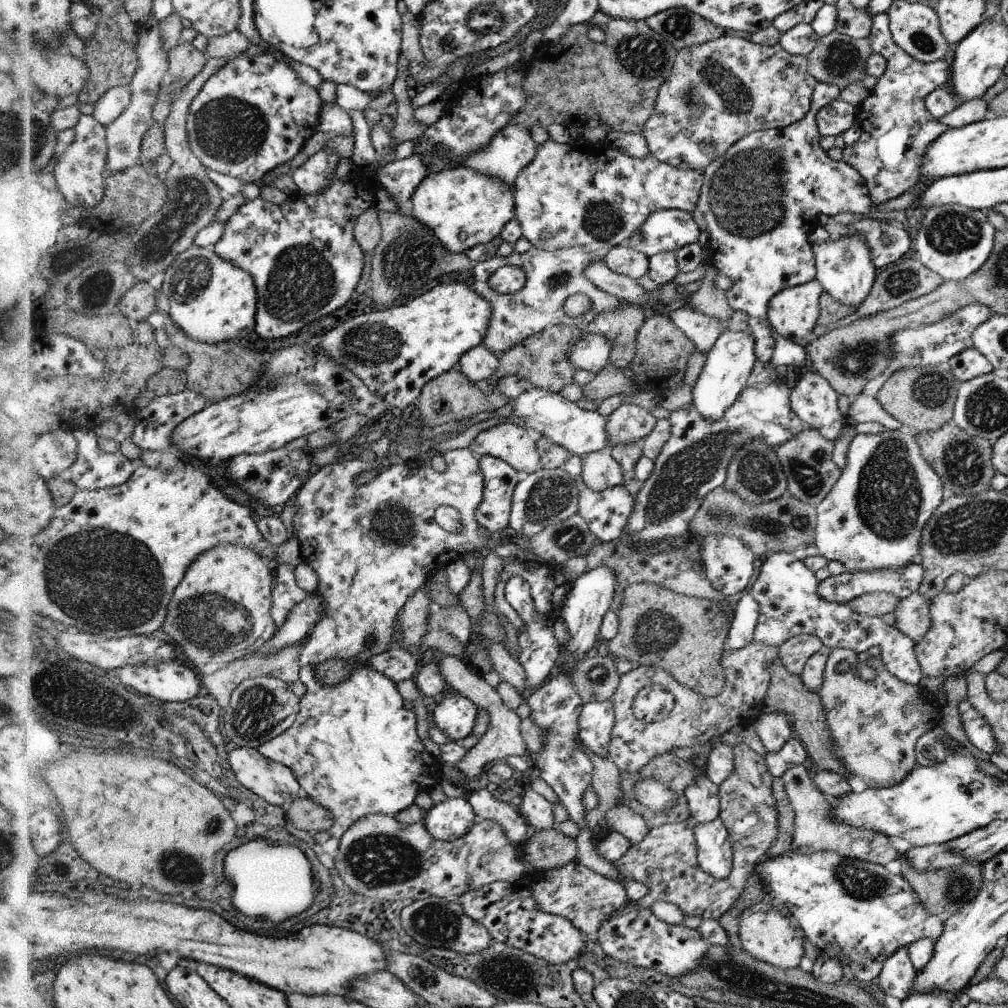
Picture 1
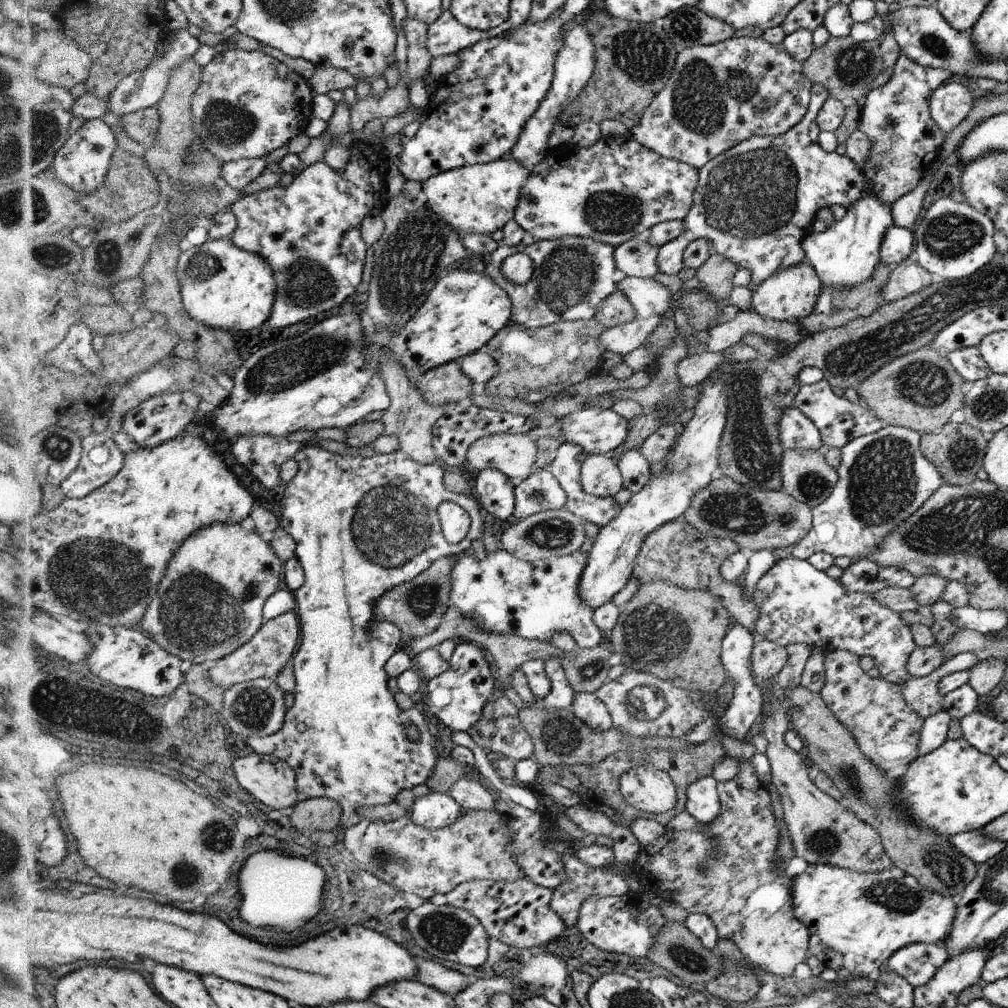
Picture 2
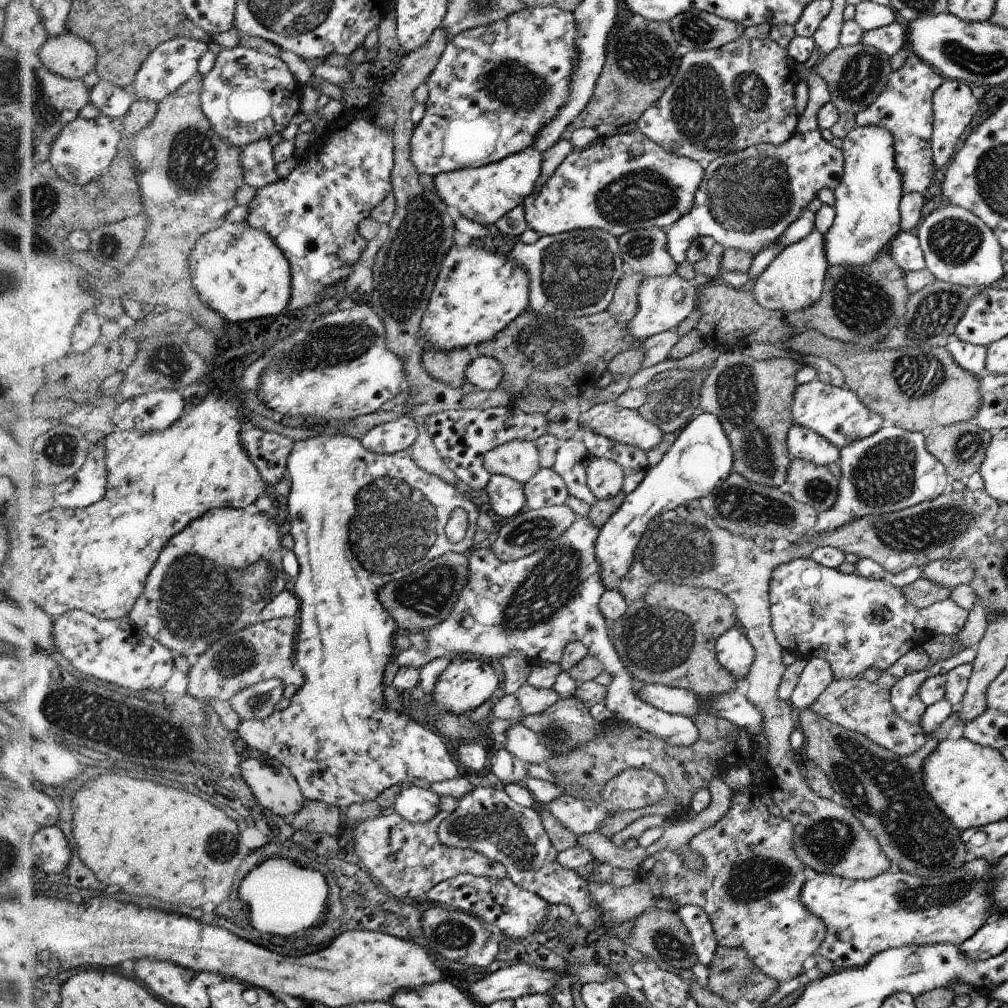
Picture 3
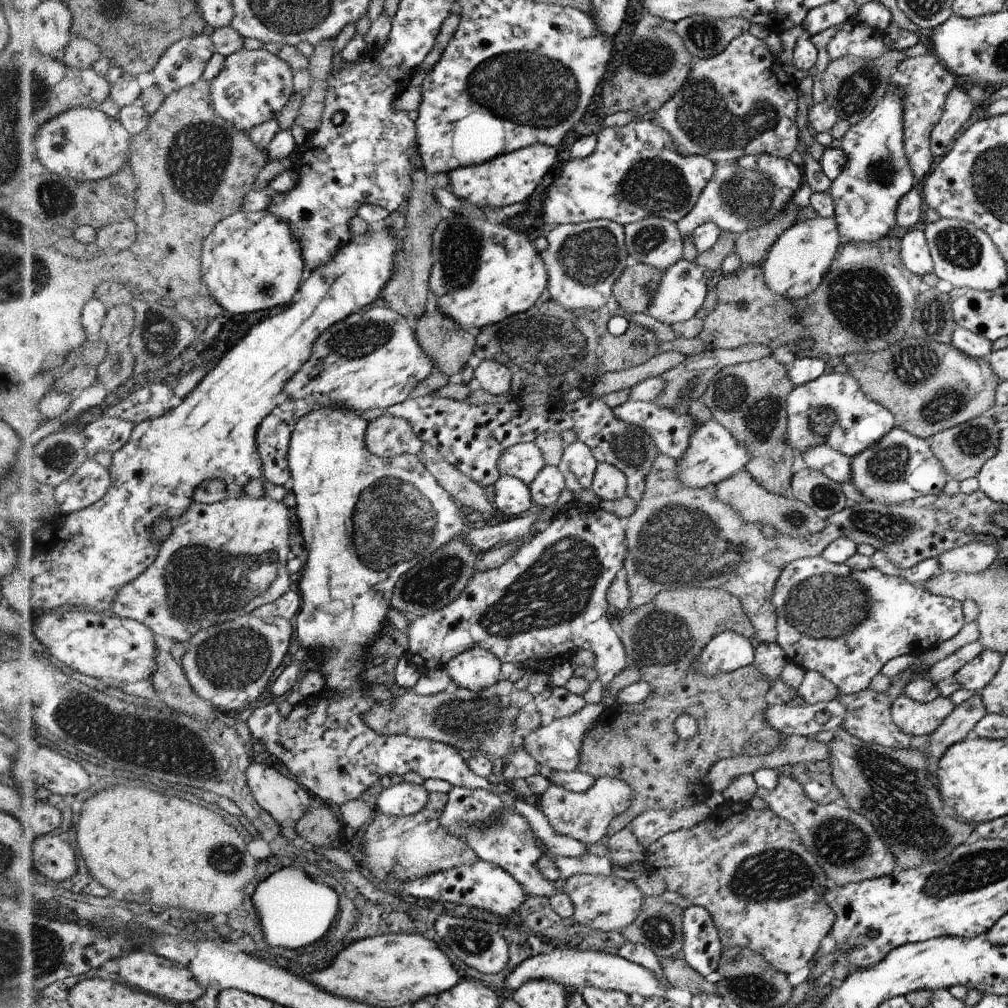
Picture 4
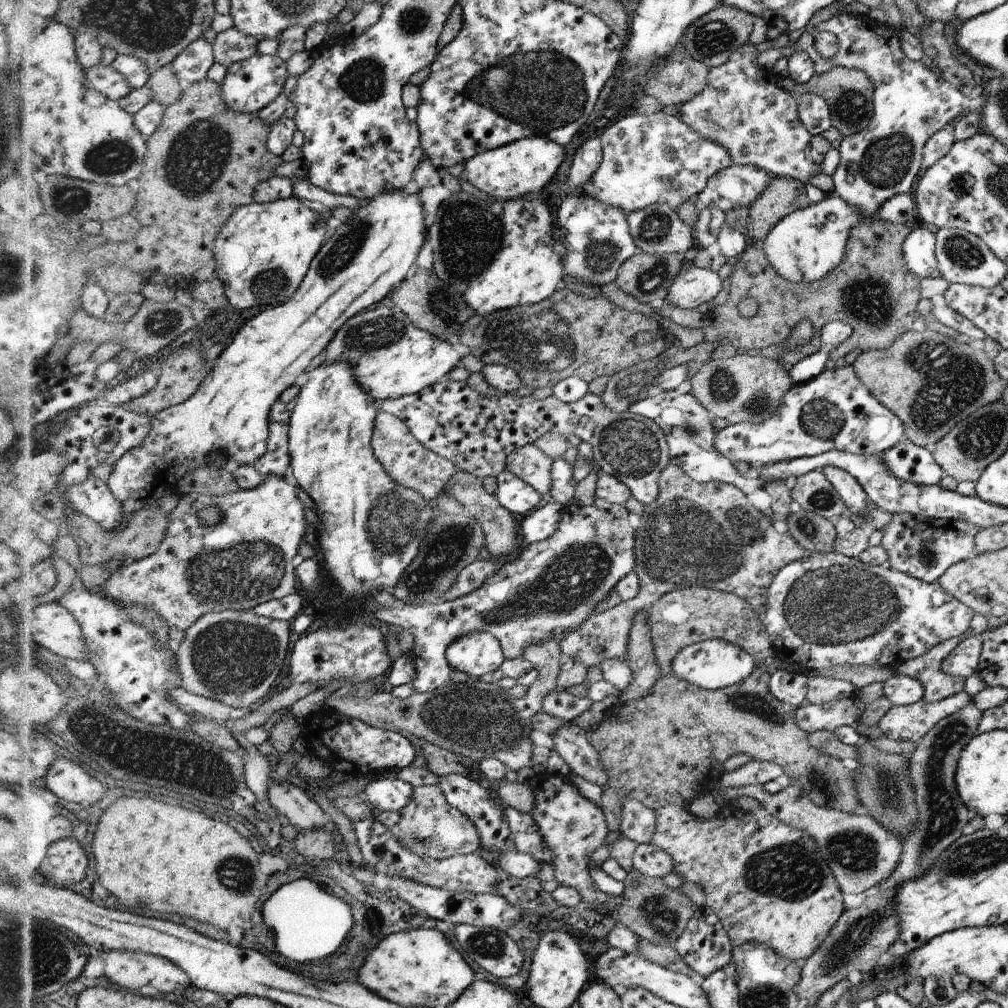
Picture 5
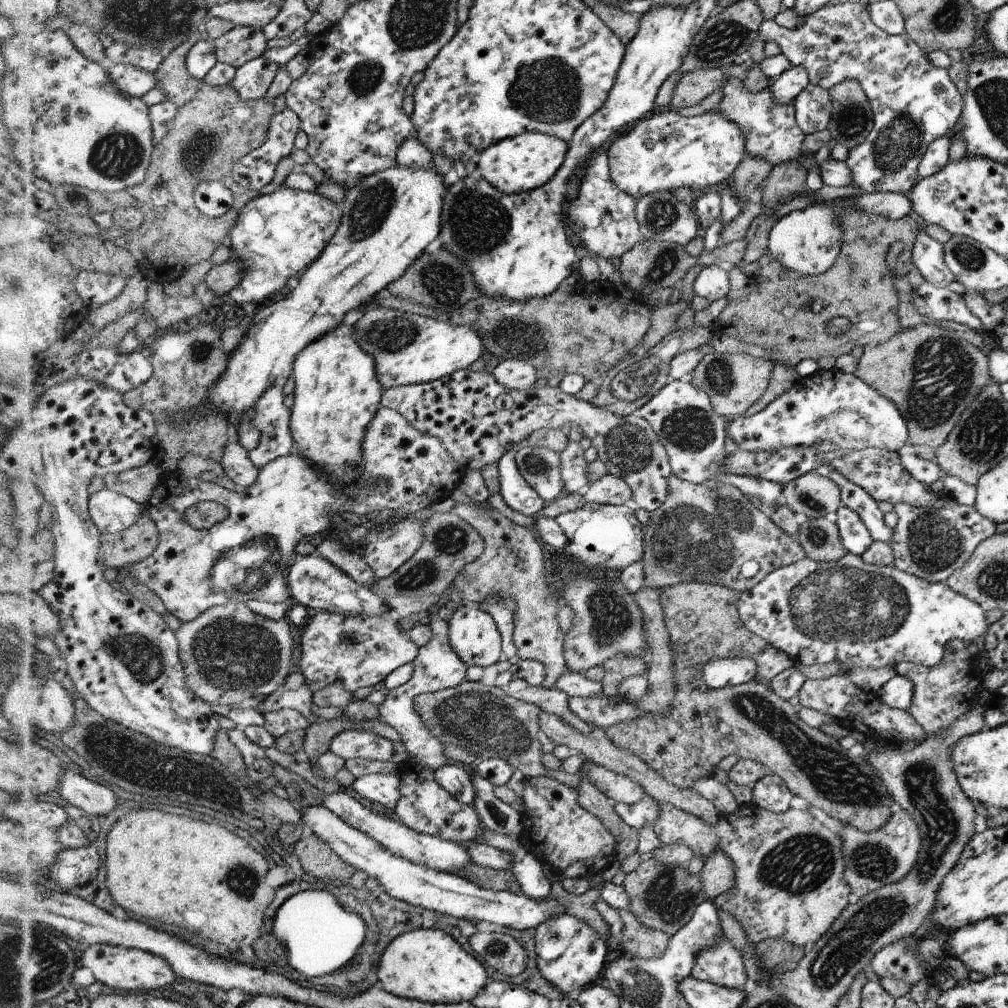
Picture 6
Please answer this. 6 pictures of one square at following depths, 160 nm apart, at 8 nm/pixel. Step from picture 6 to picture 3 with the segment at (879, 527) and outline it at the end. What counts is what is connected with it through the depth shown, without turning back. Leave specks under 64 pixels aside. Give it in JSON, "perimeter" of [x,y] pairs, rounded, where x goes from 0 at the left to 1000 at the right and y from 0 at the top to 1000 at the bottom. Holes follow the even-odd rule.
{"perimeter":[[[794,422],[783,425],[781,442],[786,455],[804,456],[815,462],[820,462],[834,452],[833,445],[819,434]]]}

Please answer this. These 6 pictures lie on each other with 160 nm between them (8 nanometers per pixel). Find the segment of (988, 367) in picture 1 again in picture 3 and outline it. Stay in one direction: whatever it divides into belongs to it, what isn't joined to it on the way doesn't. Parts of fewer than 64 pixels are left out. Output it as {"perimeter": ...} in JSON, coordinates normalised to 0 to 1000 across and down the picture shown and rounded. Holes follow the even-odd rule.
{"perimeter":[[[946,332],[940,336],[940,341],[938,344],[944,351],[945,356],[966,373],[974,374],[979,370],[977,365],[979,344],[954,339]]]}

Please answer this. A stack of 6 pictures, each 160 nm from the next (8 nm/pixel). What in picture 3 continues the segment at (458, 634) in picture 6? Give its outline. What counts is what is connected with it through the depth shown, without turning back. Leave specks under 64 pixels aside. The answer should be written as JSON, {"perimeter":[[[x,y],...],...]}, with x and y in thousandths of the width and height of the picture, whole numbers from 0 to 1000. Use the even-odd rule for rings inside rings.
{"perimeter":[[[450,651],[442,665],[435,672],[432,683],[428,685],[428,690],[433,698],[440,700],[444,706],[450,708],[464,708],[471,702],[480,698],[492,688],[494,681],[494,671],[490,667],[490,663],[486,661],[486,656],[478,656],[476,654],[460,655],[458,652]]]}

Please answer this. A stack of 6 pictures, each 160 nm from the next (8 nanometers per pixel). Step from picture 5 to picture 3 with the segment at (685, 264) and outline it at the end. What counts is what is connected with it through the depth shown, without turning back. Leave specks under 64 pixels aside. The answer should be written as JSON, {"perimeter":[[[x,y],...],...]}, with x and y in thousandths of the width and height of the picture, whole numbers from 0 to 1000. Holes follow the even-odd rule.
{"perimeter":[[[669,271],[665,274],[640,275],[634,286],[632,313],[622,320],[624,333],[629,337],[642,336],[649,331],[669,327],[691,304],[693,286],[688,278],[682,279]]]}

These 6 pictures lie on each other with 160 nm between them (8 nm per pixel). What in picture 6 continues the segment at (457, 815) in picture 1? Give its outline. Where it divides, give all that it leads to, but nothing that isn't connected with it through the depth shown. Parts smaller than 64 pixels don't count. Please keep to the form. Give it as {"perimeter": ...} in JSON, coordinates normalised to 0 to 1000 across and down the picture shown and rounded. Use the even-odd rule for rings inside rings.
{"perimeter":[[[366,768],[354,772],[346,784],[365,799],[377,799],[389,806],[398,793],[397,778],[395,769]]]}

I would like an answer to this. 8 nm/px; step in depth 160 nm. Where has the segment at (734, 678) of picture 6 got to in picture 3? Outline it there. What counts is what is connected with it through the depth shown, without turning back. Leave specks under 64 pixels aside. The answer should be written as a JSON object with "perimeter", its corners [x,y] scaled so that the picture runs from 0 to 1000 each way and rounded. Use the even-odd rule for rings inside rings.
{"perimeter":[[[733,621],[711,633],[711,655],[731,675],[738,675],[749,656],[749,645]]]}

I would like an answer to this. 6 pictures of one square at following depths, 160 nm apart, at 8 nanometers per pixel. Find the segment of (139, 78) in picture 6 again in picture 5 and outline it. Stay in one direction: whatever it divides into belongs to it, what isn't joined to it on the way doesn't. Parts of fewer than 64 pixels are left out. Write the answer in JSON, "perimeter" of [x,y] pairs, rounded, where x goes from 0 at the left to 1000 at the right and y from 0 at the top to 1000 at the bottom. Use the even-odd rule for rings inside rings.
{"perimeter":[[[112,63],[86,68],[84,77],[90,88],[96,88],[111,99],[121,99],[131,91],[132,84]]]}

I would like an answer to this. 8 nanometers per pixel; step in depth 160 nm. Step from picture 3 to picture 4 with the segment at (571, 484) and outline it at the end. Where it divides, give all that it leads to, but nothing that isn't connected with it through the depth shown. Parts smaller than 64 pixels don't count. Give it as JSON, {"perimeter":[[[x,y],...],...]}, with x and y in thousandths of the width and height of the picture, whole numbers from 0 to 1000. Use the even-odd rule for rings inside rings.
{"perimeter":[[[572,437],[562,440],[557,456],[560,460],[563,460],[563,466],[569,470],[578,486],[586,484],[593,458],[578,438]]]}

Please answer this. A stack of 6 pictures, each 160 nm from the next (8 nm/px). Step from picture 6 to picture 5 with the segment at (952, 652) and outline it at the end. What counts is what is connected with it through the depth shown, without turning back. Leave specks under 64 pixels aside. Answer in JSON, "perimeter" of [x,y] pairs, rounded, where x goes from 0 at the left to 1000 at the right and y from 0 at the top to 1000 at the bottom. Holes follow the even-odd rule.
{"perimeter":[[[952,632],[938,635],[925,645],[919,646],[917,650],[892,659],[890,668],[912,675],[918,687],[915,695],[920,697],[930,697],[933,693],[940,693],[941,690],[954,688],[958,673],[933,667],[935,656],[952,637],[954,637]]]}

